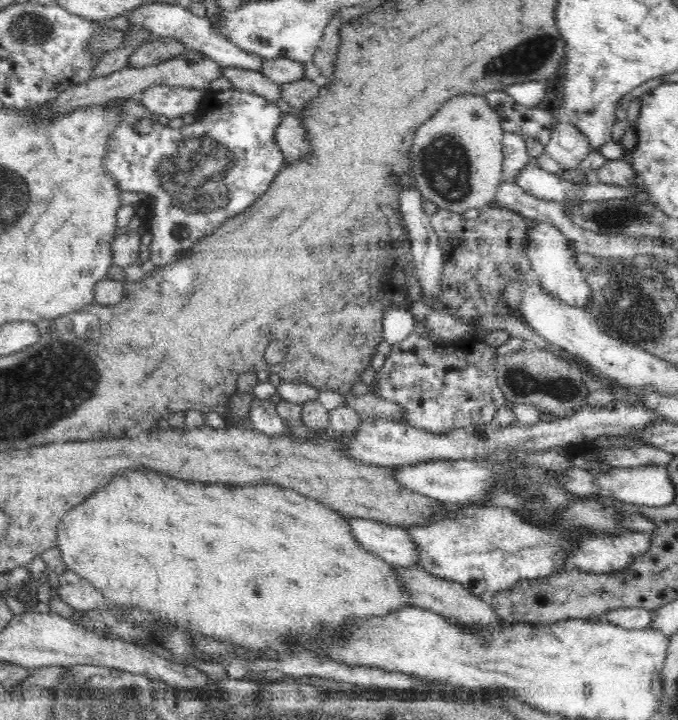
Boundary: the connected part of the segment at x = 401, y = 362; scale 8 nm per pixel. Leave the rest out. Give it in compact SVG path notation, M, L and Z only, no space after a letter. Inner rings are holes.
M428 330L427 332L428 335L422 337L414 331L402 342L391 345L390 351L385 355L383 368L376 375L379 397L405 409L403 423L434 434L446 434L480 424L495 424L498 408L506 406L507 402L498 384L496 346L487 344L481 335L447 342L438 340Z

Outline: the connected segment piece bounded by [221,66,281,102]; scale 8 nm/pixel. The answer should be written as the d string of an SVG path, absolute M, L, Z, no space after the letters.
M227 66L222 67L221 72L221 76L229 80L234 89L259 94L272 102L281 98L280 85L266 78L260 71Z

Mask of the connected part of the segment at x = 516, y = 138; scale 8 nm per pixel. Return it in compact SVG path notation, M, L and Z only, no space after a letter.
M505 131L502 138L503 178L510 183L516 183L516 176L534 159L529 155L527 144L520 134Z

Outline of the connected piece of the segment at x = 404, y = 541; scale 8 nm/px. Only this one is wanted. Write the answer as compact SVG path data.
M346 518L358 544L394 567L416 567L419 561L416 545L408 528L384 524L372 519Z

